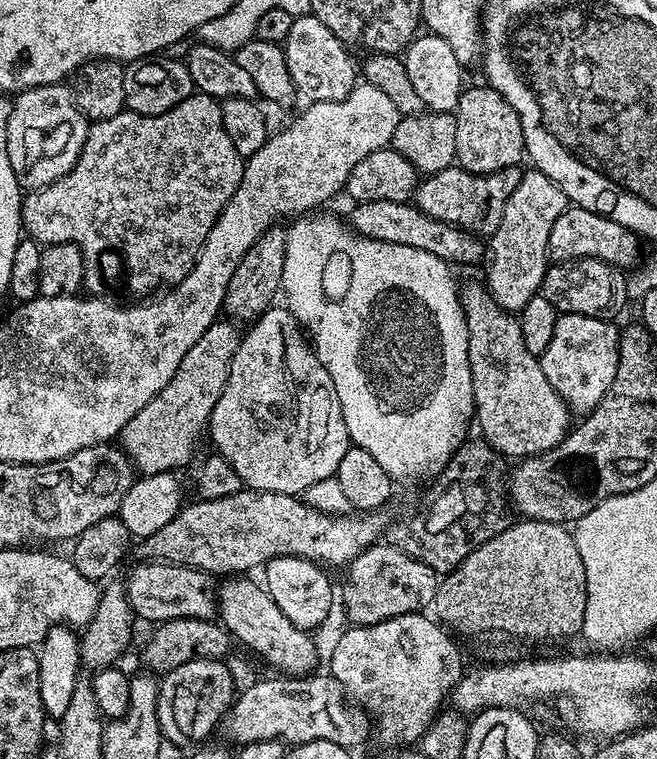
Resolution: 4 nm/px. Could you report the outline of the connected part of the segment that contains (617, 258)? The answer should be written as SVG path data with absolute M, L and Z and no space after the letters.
M570 206L562 214L558 214L558 222L550 230L548 243L548 259L552 262L562 260L581 260L581 258L594 258L613 268L628 270L632 263L637 263L636 255L640 252L641 237L637 236L631 228L622 226L602 214L594 214L585 208Z

